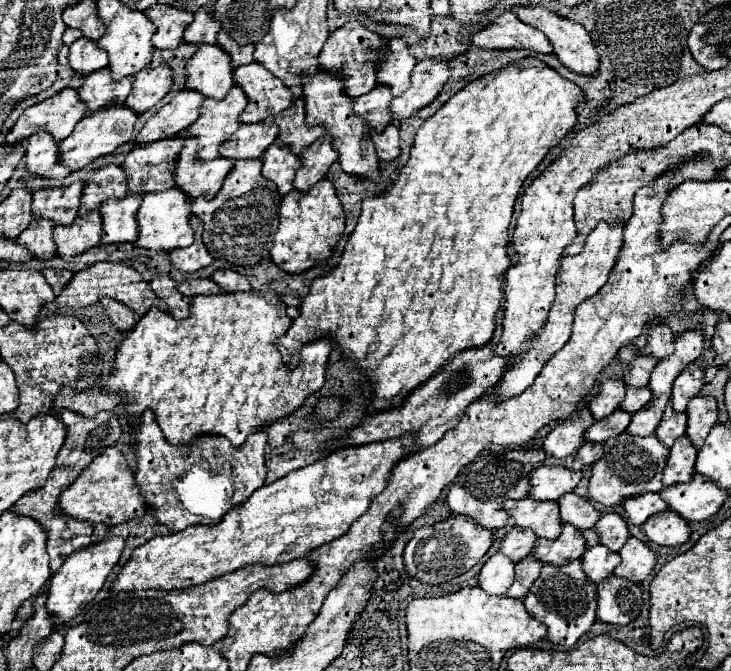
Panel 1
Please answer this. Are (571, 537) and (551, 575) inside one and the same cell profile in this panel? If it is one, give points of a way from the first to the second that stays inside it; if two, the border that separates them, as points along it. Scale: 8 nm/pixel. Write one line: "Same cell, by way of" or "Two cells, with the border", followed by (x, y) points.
Two cells, with the border (544, 564), (553, 564), (559, 566), (564, 565), (565, 563), (568, 563), (572, 560), (581, 559)

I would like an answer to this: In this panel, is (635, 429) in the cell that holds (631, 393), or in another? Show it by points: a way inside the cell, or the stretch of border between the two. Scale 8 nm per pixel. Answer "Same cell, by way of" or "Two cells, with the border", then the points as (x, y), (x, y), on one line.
Two cells, with the border (632, 415), (634, 415), (636, 412), (639, 412), (642, 408), (645, 408), (655, 397)

